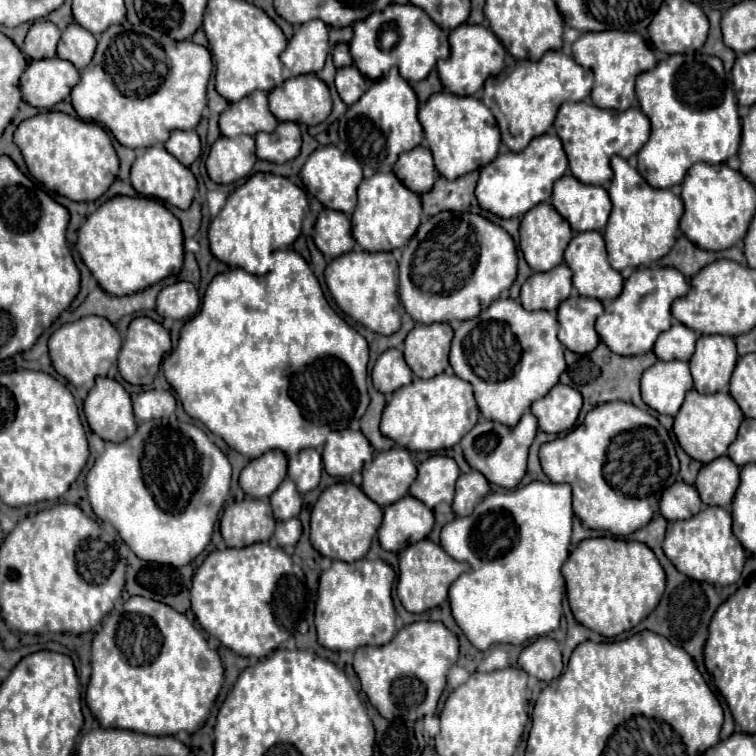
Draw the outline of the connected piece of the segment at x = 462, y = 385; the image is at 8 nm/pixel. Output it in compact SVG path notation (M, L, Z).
M440 373L432 379L414 379L410 385L400 387L388 401L380 429L386 437L410 451L440 451L454 447L478 421L478 405L468 381Z

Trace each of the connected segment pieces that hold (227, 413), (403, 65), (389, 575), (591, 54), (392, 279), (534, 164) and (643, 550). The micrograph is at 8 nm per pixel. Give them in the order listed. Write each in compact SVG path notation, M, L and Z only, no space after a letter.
M284 249L284 251L276 251L274 253L274 267L266 273L266 275L252 275L244 269L228 269L224 273L218 273L202 299L202 307L200 311L188 319L180 331L180 341L178 347L164 359L162 363L164 367L164 375L166 381L174 387L174 391L178 393L186 413L198 421L202 421L214 435L220 435L232 449L236 449L238 453L246 455L248 459L260 457L262 453L270 451L270 449L282 449L286 455L290 453L298 453L300 449L306 447L322 447L326 441L326 435L330 429L356 429L360 423L360 417L364 415L370 397L368 397L368 389L366 389L366 377L368 377L368 343L366 339L354 329L350 327L326 301L320 283L316 279L316 275L312 273L312 269L308 267L308 263L304 261L304 257L292 249Z
M392 3L388 5L388 9L380 13L370 13L364 21L354 23L350 53L354 65L368 79L380 79L384 77L384 73L388 73L388 69L398 67L400 75L406 81L416 83L428 77L428 73L436 67L438 59L450 57L450 43L448 33L440 29L440 25L436 25L422 7L416 7L412 3Z
M358 559L354 563L346 561L332 561L330 569L320 575L318 587L318 601L314 609L318 643L326 649L334 651L356 651L362 645L386 645L396 633L396 611L392 603L392 583L394 583L394 569L382 559Z
M632 31L580 33L580 37L572 43L572 51L574 51L574 59L582 67L592 69L592 73L594 73L592 101L600 109L624 111L624 109L632 107L632 103L636 99L636 91L634 91L636 75L656 67L654 51L642 39L640 33L632 33Z
M350 251L332 259L326 267L326 285L338 307L362 323L374 333L392 335L400 329L400 297L398 297L398 263L392 253L370 253L370 251Z
M544 133L540 137L534 137L522 153L508 151L504 155L498 155L492 163L488 163L480 171L476 199L482 209L486 209L498 217L504 217L504 219L520 217L534 205L550 199L552 185L566 171L568 171L568 159L566 159L560 137L556 137L554 133Z
M616 537L580 541L564 563L562 575L576 621L604 637L616 637L650 615L666 585L664 569L648 545Z

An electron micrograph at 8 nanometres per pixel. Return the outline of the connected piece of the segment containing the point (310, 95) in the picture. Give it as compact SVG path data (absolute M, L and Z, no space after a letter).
M312 73L286 79L268 93L268 101L270 111L278 121L302 125L322 123L332 109L328 85Z

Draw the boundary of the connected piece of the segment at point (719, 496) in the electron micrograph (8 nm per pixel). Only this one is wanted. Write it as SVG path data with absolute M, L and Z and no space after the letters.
M722 455L700 469L696 489L706 505L728 507L734 499L738 483L740 483L738 465L728 455Z

